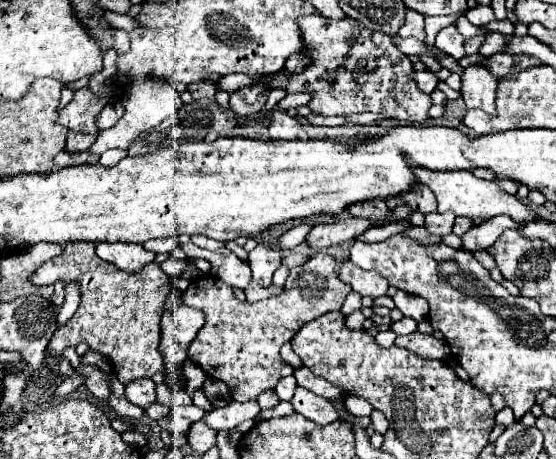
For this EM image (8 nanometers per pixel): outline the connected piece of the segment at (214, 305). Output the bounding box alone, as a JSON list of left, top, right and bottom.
[183,254,351,402]

